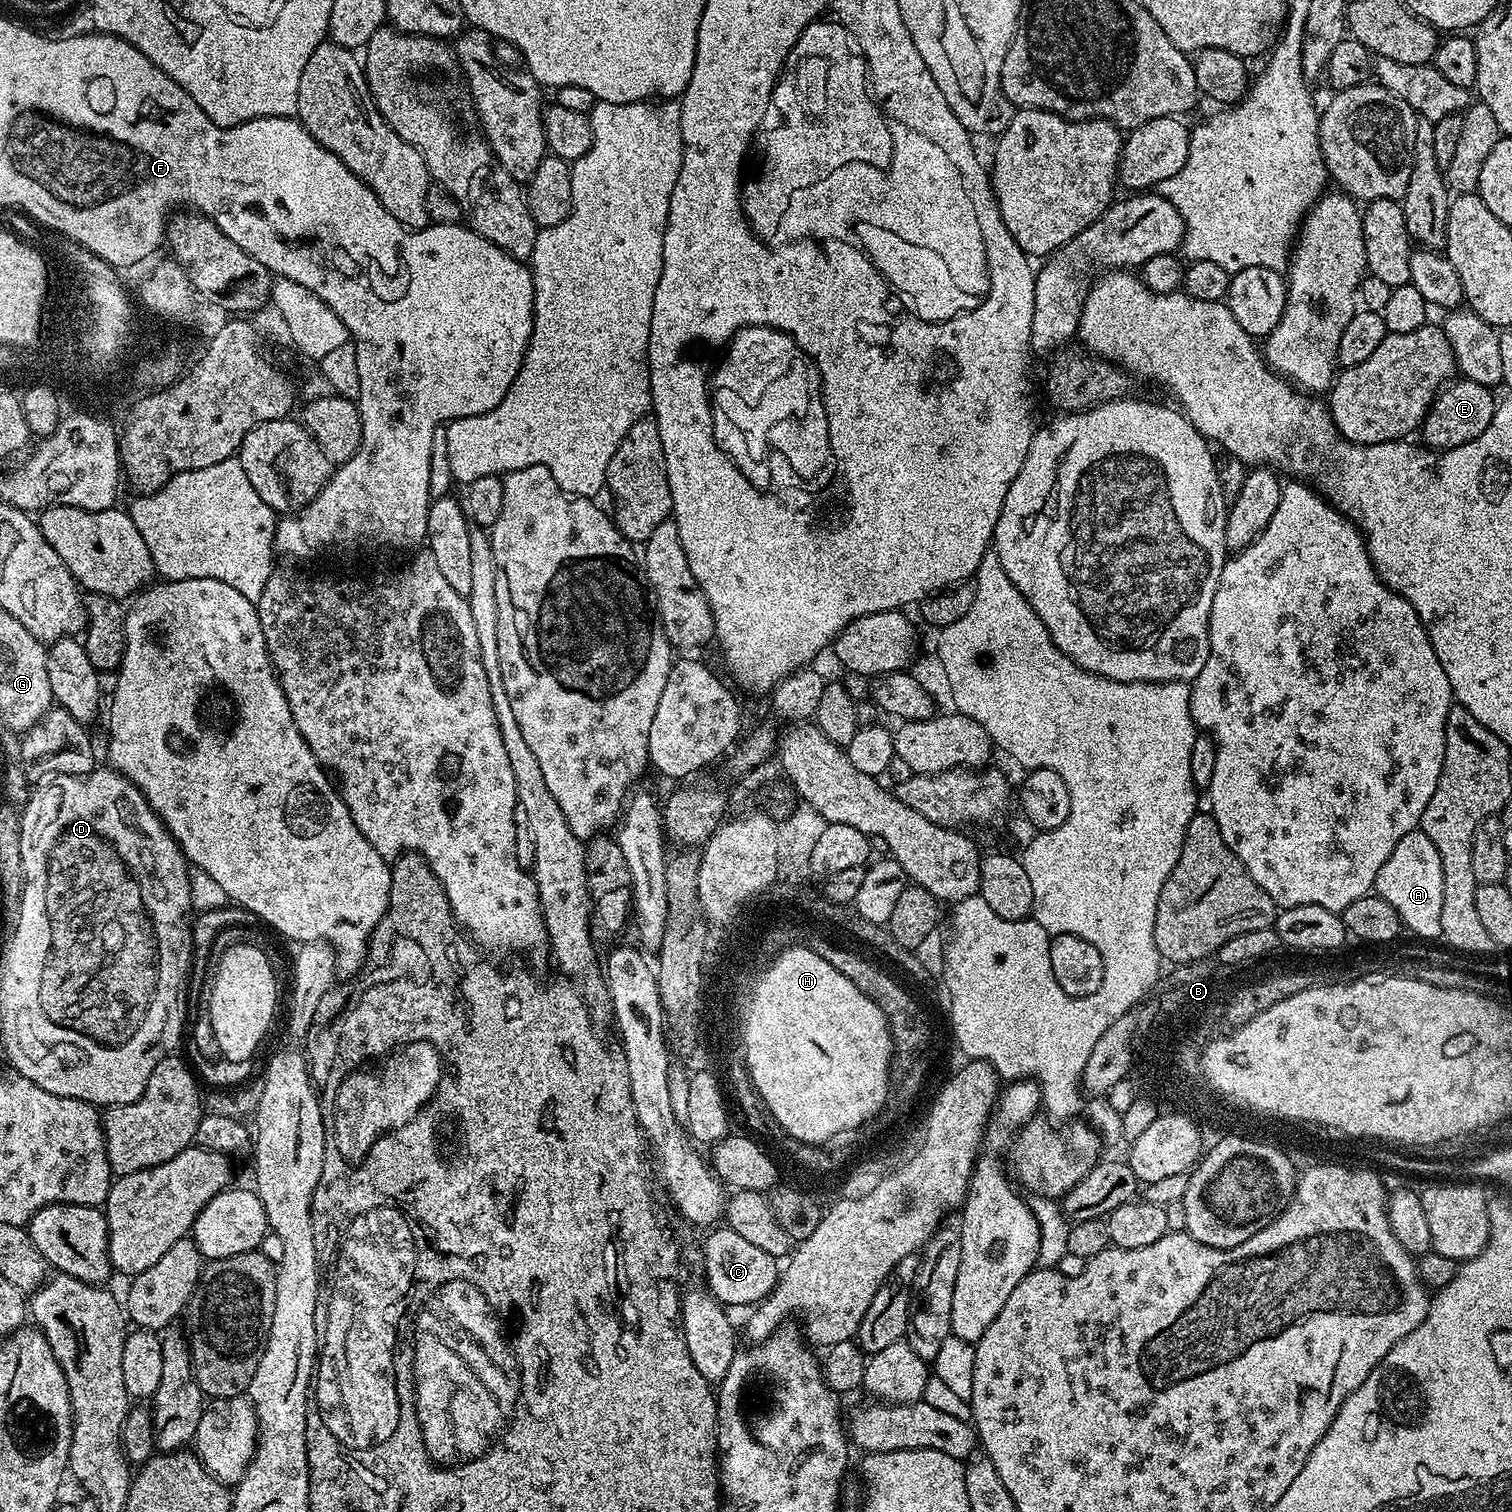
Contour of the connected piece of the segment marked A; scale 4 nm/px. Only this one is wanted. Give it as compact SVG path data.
M1422 831L1406 834L1398 846L1394 846L1394 854L1386 858L1382 870L1378 870L1375 895L1380 896L1398 914L1401 925L1408 928L1416 936L1424 940L1441 939L1442 930L1442 858L1438 858L1438 850L1430 838Z

